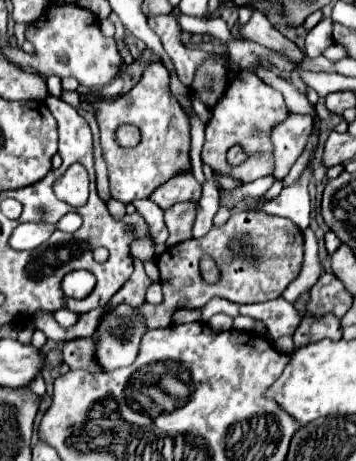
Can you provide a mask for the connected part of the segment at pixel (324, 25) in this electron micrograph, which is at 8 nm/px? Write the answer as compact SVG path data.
M323 18L309 34L305 40L305 54L309 58L317 58L323 54L323 50L327 50L327 46L333 44L331 38L331 18Z

